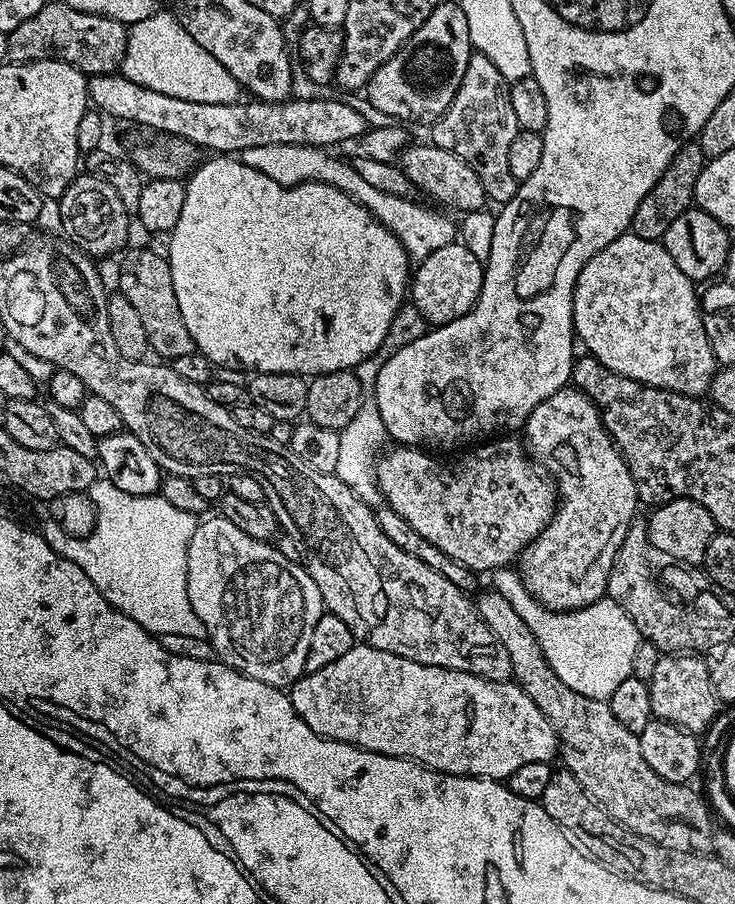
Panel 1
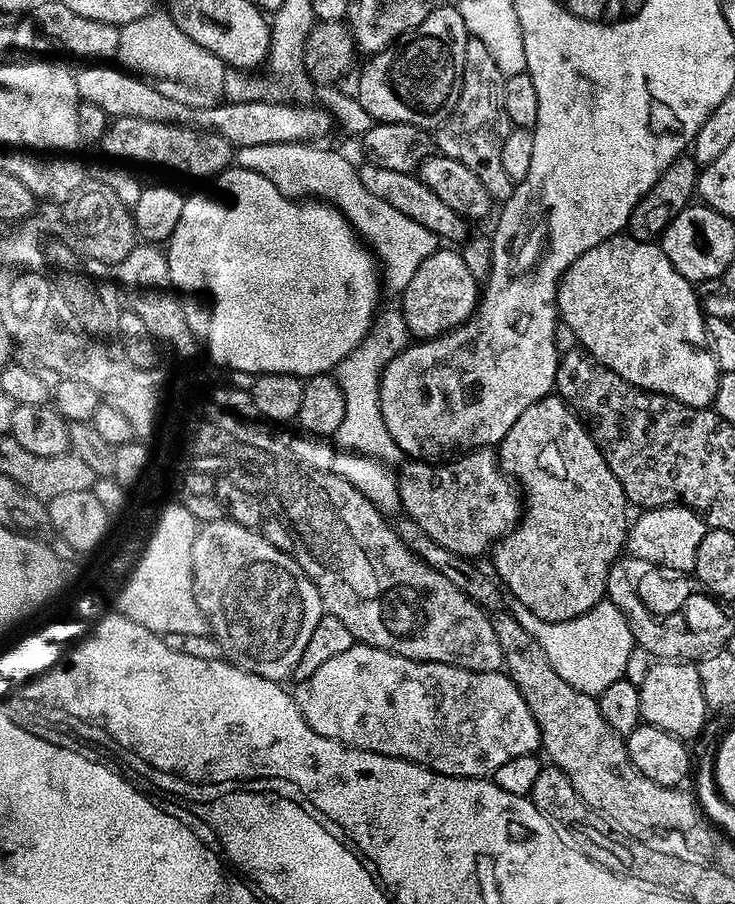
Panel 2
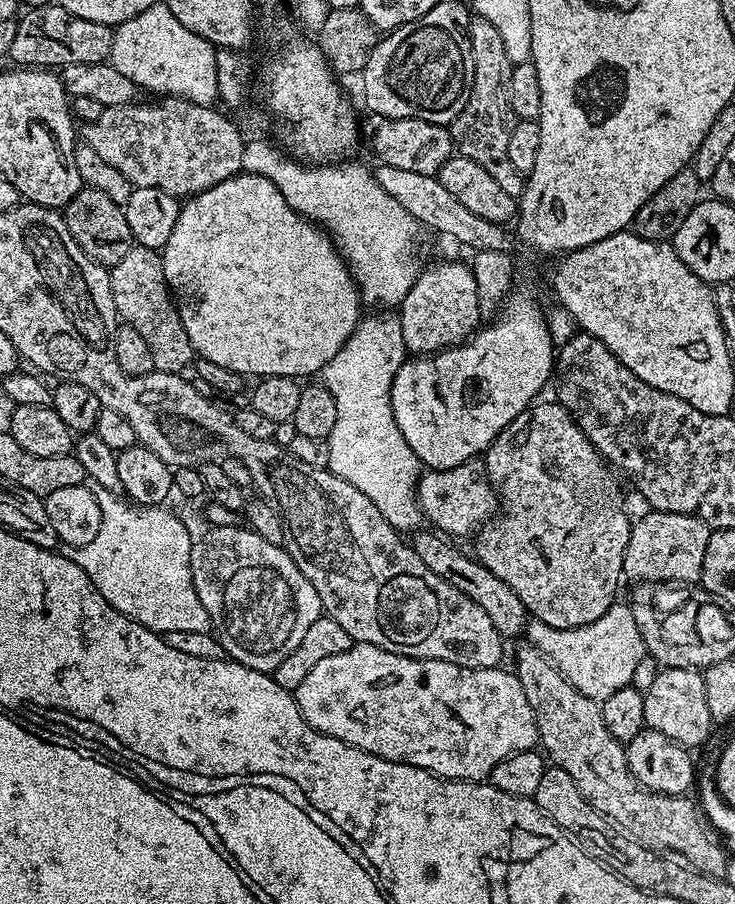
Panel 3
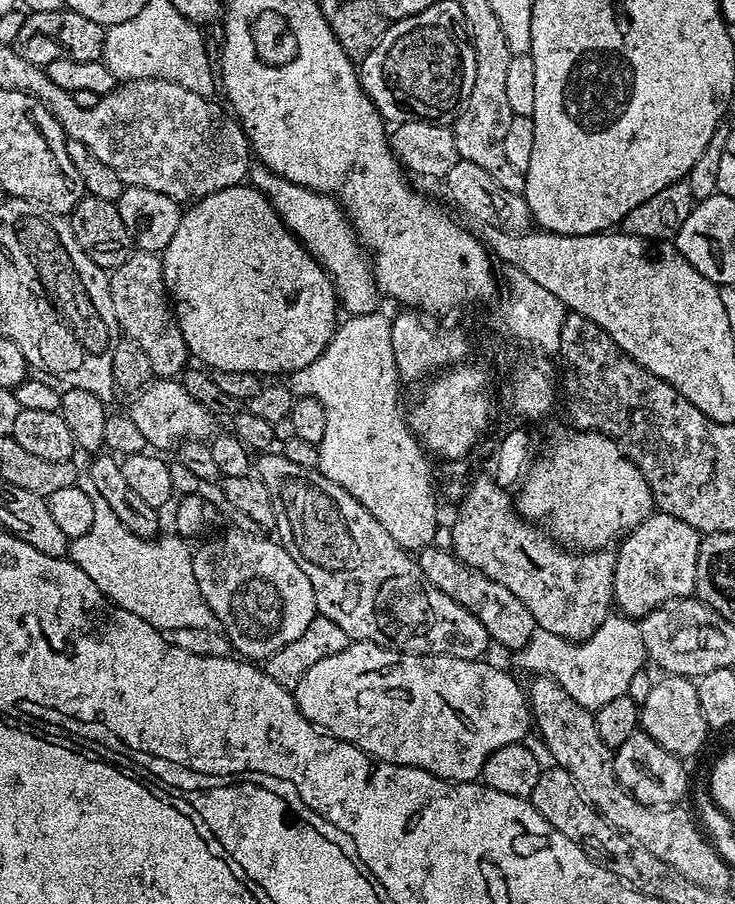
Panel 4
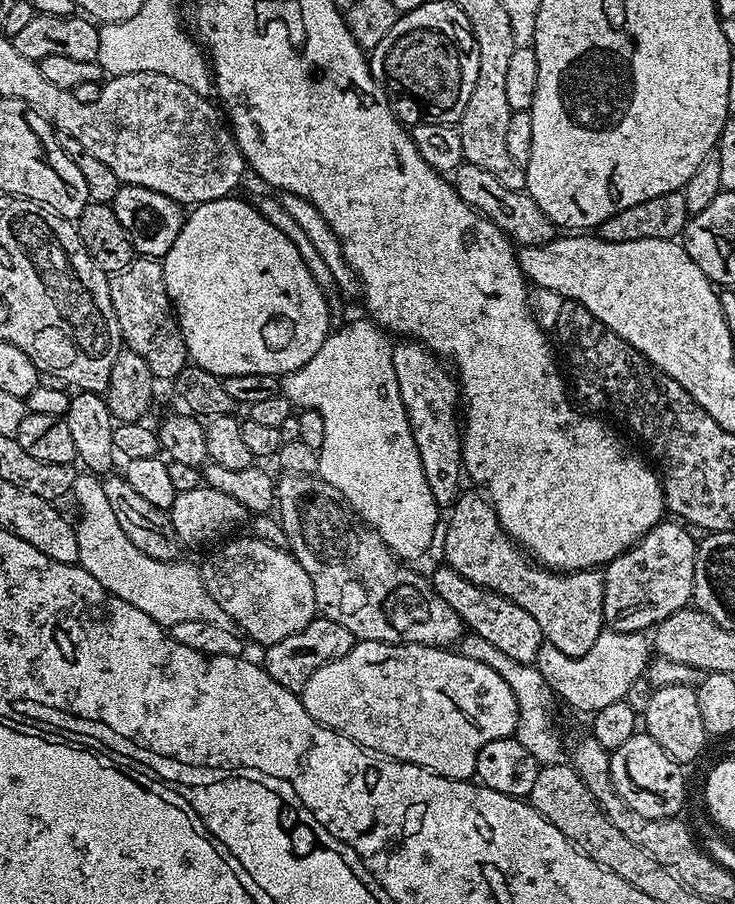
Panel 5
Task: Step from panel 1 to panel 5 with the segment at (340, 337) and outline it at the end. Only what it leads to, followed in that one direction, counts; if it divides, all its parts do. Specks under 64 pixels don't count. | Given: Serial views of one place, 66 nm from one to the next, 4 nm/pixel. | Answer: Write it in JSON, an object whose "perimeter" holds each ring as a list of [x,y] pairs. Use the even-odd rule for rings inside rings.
{"perimeter":[[[233,194],[218,198],[214,202],[197,204],[185,215],[182,230],[178,238],[174,238],[174,246],[170,246],[170,250],[162,258],[166,290],[172,303],[172,311],[176,313],[176,321],[180,323],[182,338],[188,348],[191,363],[200,364],[202,370],[210,370],[210,374],[221,378],[242,375],[272,375],[279,378],[306,366],[306,362],[310,362],[310,358],[318,354],[318,346],[322,346],[330,331],[327,298],[324,291],[314,282],[314,277],[306,268],[305,262],[302,262],[302,254],[298,254],[298,246],[294,246],[294,242],[290,242],[290,238],[286,238],[286,234],[278,230],[278,226],[269,222],[257,210],[255,203],[247,204],[238,197],[239,195]]]}

